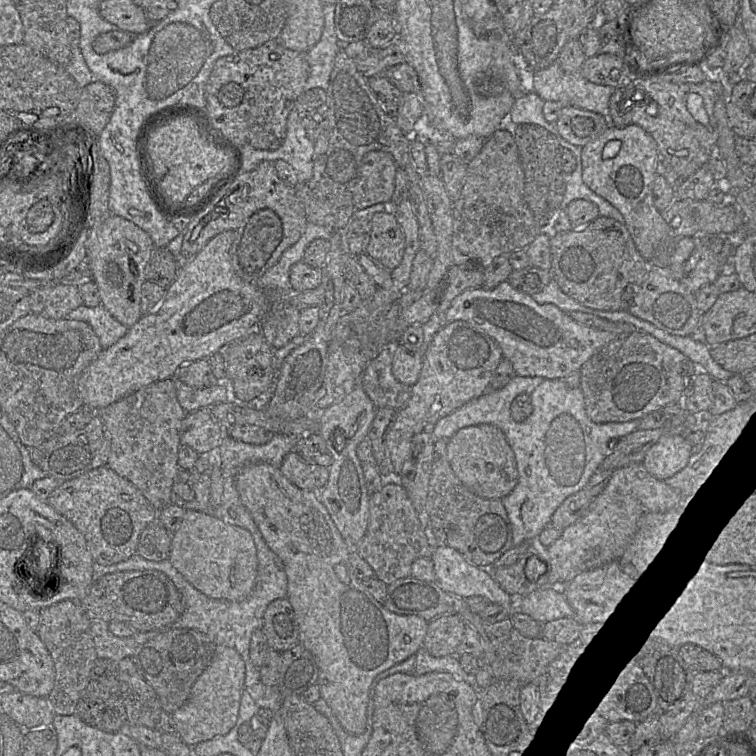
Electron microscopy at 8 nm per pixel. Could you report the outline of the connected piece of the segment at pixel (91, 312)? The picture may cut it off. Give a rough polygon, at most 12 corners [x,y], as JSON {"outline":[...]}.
{"outline":[[82,304],[66,318],[88,323],[102,349],[129,329],[102,304]]}

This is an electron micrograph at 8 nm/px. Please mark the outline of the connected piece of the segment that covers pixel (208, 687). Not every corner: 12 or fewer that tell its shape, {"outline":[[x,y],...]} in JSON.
{"outline":[[216,647],[187,702],[171,714],[193,747],[238,720],[245,662]]}

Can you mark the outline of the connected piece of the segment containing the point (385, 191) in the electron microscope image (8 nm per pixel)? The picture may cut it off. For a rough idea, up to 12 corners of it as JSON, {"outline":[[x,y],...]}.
{"outline":[[380,150],[362,158],[355,210],[389,203],[397,169]]}

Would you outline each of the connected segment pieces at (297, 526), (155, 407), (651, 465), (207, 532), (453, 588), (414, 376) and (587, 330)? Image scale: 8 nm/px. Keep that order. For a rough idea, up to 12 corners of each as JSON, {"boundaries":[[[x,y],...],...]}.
{"boundaries":[[[279,467],[236,489],[287,575],[321,698],[363,734],[374,678],[429,622],[367,592],[317,491]],[[174,379],[96,411],[107,467],[171,504],[187,413]],[[665,435],[645,455],[646,470],[666,480],[693,454],[685,435]],[[186,510],[168,561],[199,592],[242,601],[251,533]],[[435,545],[435,582],[462,599],[484,597],[513,611],[490,568]],[[401,344],[392,348],[392,373],[413,387],[422,369],[421,354]],[[507,281],[459,294],[443,325],[490,336],[517,376],[565,379],[620,336]]]}

